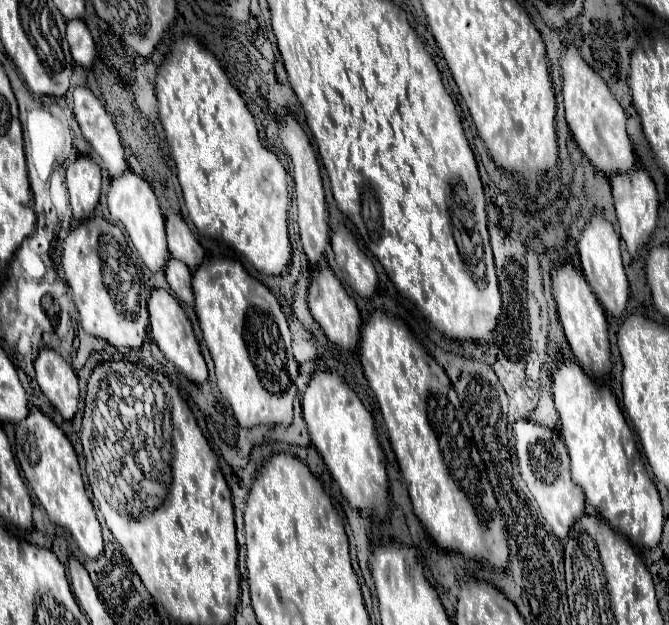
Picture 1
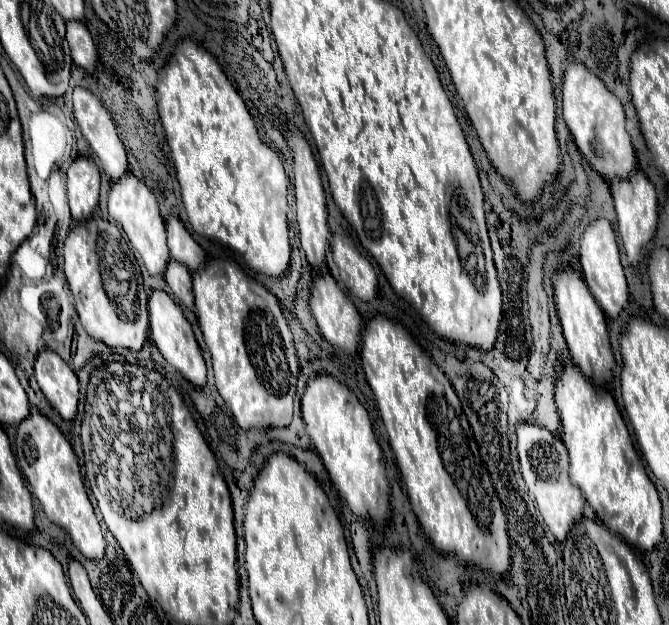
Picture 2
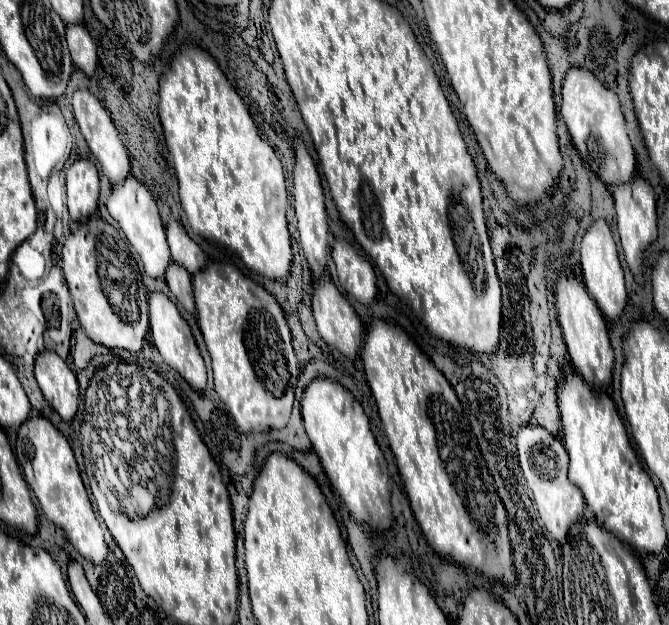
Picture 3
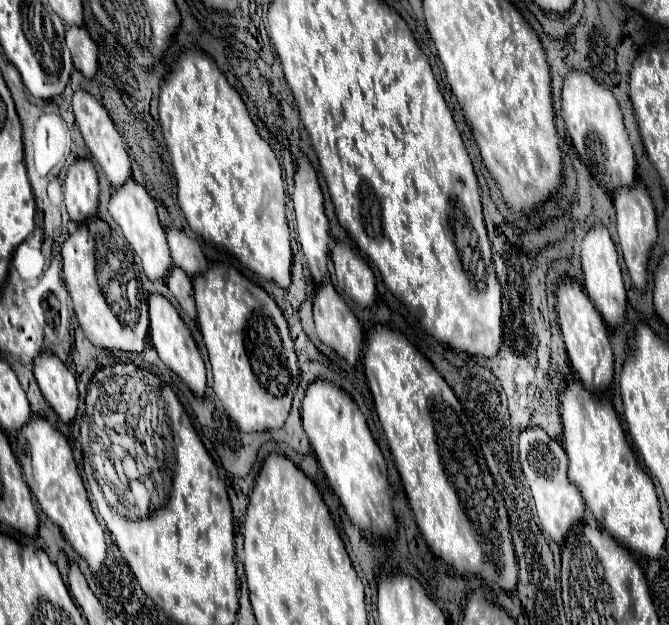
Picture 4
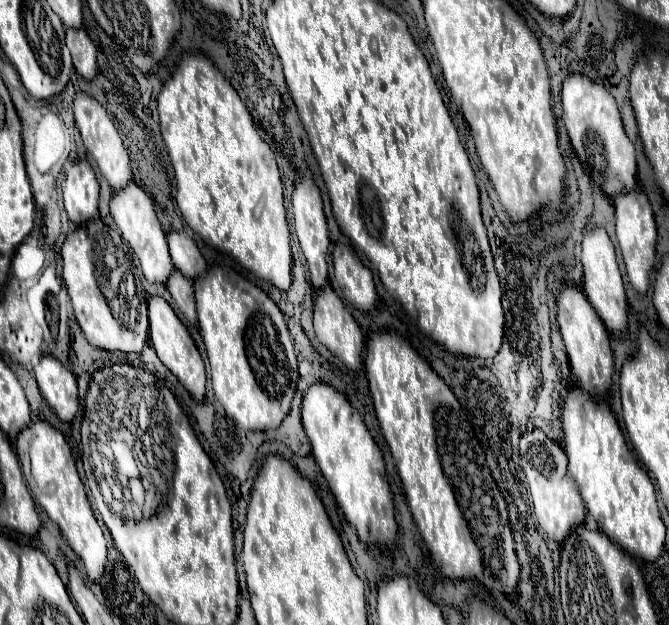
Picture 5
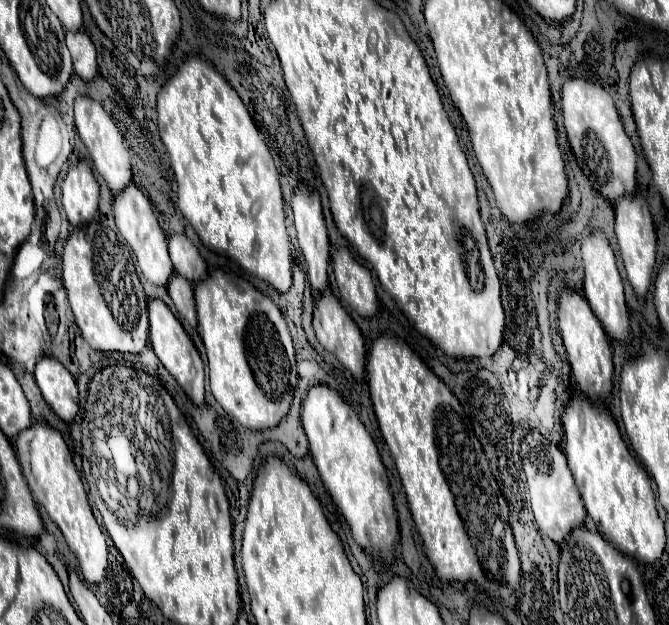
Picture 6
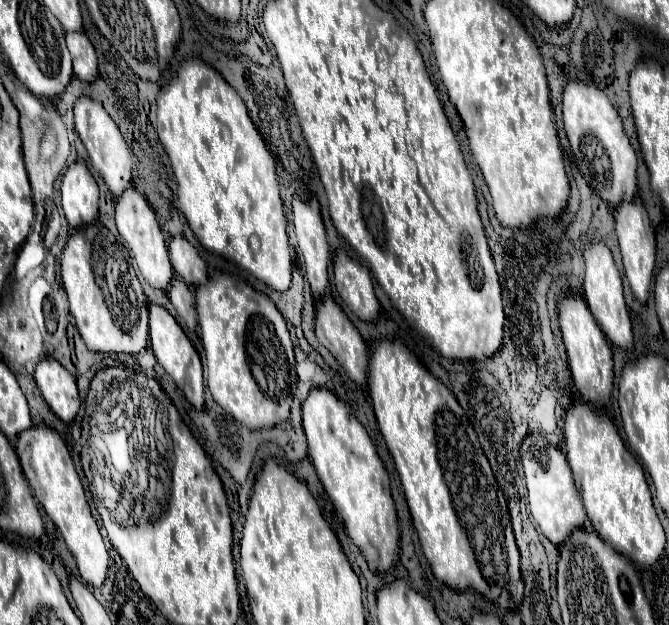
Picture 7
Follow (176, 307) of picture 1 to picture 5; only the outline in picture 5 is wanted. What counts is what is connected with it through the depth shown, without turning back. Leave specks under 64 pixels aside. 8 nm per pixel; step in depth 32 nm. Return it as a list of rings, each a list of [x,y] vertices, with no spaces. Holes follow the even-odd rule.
[[[158,296],[148,298],[148,314],[150,314],[150,342],[152,342],[158,358],[178,378],[178,382],[190,392],[190,396],[196,402],[202,402],[204,400],[204,390],[206,390],[204,388],[204,384],[206,384],[204,362],[202,362],[202,356],[200,356],[198,348],[194,346],[194,340],[190,338],[186,326],[178,320],[178,316],[170,308],[170,304],[164,298],[158,298]]]

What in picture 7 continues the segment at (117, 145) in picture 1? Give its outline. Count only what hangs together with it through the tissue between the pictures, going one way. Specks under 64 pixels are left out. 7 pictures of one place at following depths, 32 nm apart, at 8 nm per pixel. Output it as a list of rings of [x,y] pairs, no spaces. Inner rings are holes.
[[[86,96],[76,100],[74,120],[76,120],[76,132],[88,150],[92,168],[104,178],[104,182],[106,182],[106,186],[114,198],[122,196],[122,192],[126,188],[130,188],[130,182],[132,182],[132,154],[130,154],[130,150],[122,138],[122,132],[118,130],[118,126],[110,118],[110,114],[102,108],[102,104],[94,102]]]

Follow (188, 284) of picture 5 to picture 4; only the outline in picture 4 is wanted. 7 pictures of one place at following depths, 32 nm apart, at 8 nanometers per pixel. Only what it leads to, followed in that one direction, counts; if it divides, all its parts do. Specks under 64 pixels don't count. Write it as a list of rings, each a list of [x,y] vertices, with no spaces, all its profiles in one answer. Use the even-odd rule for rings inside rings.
[[[172,268],[168,278],[166,278],[166,286],[168,290],[174,294],[174,298],[178,300],[180,308],[190,316],[190,320],[196,320],[196,306],[194,306],[194,290],[192,290],[192,280],[180,270],[180,268]]]

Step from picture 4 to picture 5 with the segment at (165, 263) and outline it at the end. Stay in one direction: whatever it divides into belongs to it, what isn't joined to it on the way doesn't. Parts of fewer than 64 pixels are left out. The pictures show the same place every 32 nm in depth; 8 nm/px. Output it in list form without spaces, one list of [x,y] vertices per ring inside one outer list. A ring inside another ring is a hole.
[[[134,182],[126,184],[126,188],[122,188],[120,192],[116,192],[110,200],[110,212],[112,218],[116,222],[116,226],[122,232],[122,238],[128,242],[128,246],[134,250],[134,254],[140,258],[140,268],[144,272],[144,278],[148,282],[158,282],[158,284],[166,284],[168,276],[172,274],[174,266],[168,254],[168,244],[166,244],[166,234],[160,228],[160,222],[156,218],[156,208],[152,198]]]

